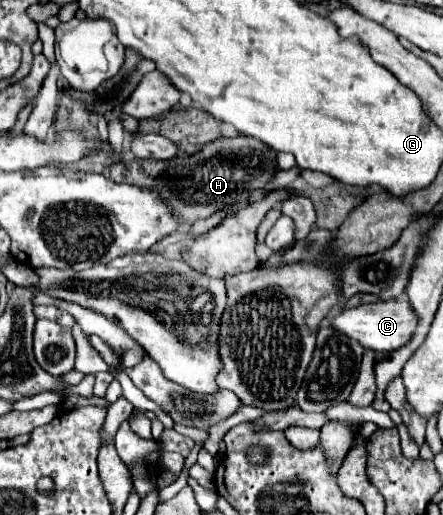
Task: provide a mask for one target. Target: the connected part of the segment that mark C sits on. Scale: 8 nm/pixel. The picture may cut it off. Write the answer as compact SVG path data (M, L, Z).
M408 298L364 304L358 308L342 310L332 318L332 324L338 330L348 334L350 338L356 338L364 348L378 350L378 354L392 354L394 350L400 350L402 346L406 346L414 336L416 322L418 322L418 316L416 316L414 308L410 306Z

